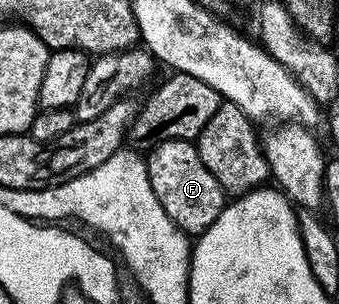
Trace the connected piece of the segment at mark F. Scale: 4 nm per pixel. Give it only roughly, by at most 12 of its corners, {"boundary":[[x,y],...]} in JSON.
{"boundary":[[186,138],[146,155],[153,196],[188,236],[229,198]]}

